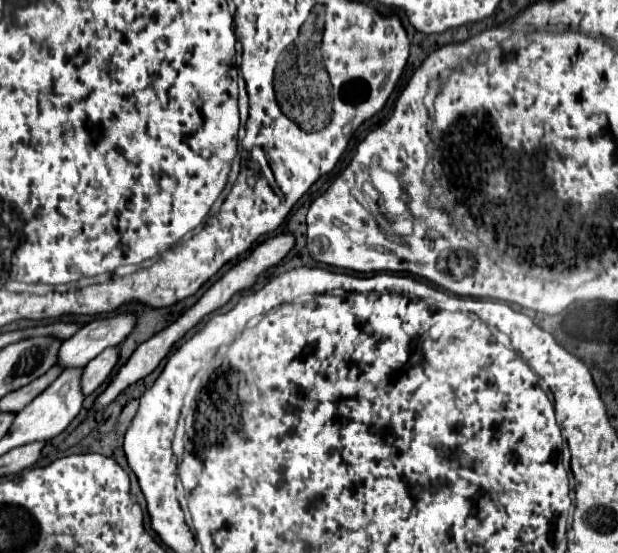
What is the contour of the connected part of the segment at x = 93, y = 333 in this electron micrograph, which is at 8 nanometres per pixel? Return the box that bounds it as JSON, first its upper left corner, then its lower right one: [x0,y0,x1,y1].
[59,313,137,367]

